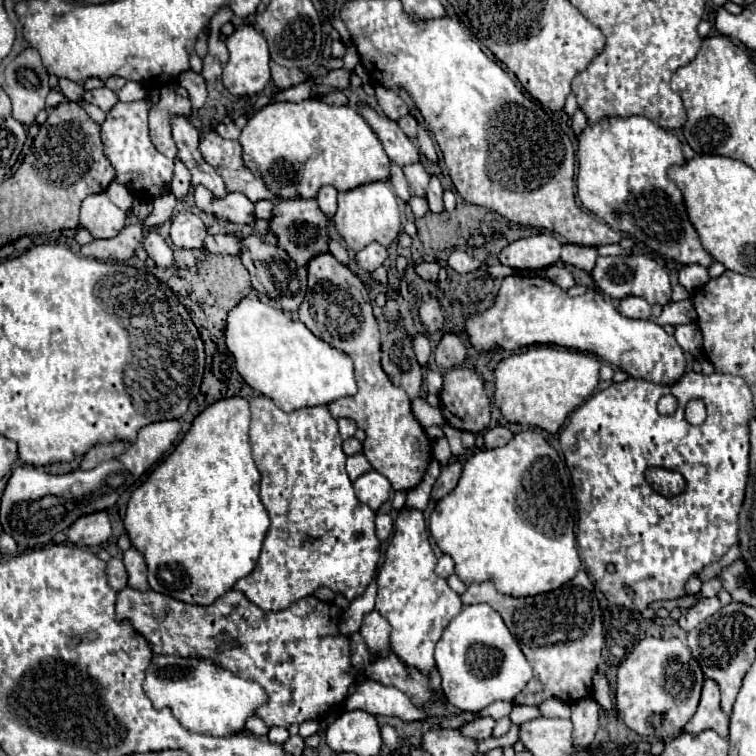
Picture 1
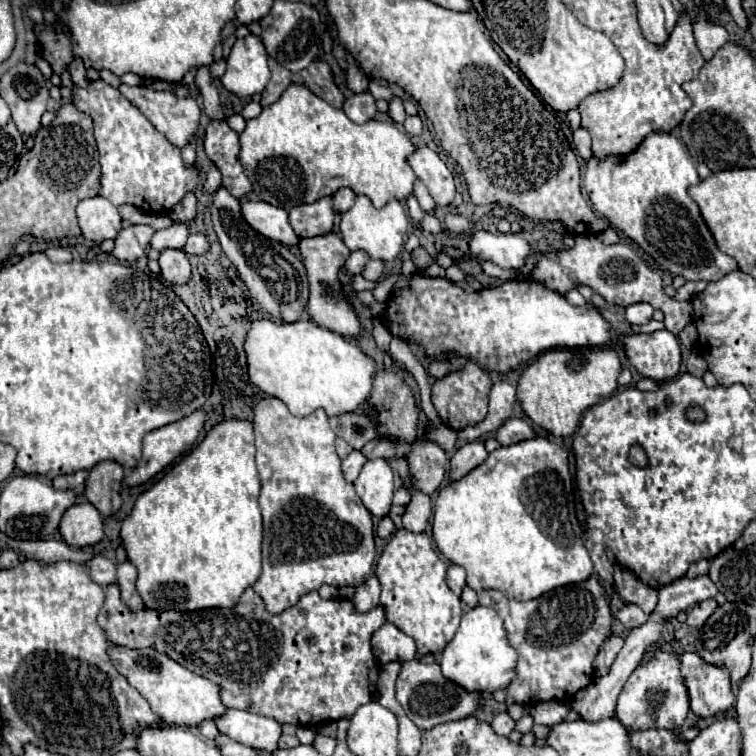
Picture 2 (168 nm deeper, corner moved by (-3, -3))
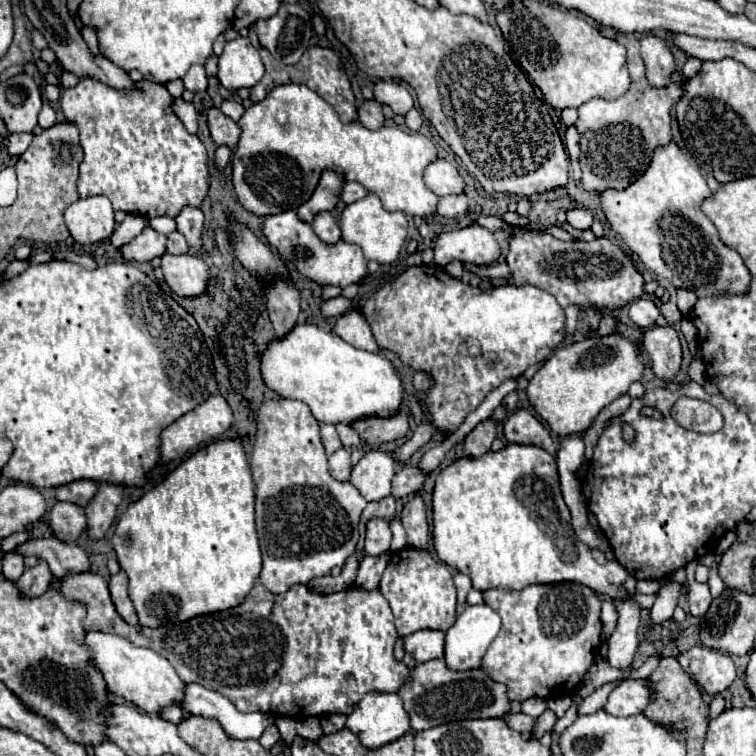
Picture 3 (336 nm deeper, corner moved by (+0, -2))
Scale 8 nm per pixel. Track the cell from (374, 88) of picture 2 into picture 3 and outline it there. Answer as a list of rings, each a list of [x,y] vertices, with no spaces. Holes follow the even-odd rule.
[[[379,81],[373,91],[375,99],[383,105],[389,105],[397,115],[405,115],[414,106],[411,93],[399,81]]]

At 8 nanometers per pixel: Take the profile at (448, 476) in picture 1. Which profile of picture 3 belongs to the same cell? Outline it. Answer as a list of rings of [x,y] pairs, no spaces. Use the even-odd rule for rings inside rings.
[[[485,419],[481,421],[471,433],[467,433],[463,447],[465,447],[465,455],[467,457],[479,457],[483,453],[487,453],[491,449],[493,439],[497,437],[497,421],[495,419]]]

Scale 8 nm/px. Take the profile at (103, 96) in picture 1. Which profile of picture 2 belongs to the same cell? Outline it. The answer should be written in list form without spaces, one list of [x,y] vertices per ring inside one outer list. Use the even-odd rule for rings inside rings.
[[[74,60],[70,64],[70,76],[72,76],[72,82],[76,88],[88,88],[90,80],[86,78],[86,68],[84,68],[82,60]]]

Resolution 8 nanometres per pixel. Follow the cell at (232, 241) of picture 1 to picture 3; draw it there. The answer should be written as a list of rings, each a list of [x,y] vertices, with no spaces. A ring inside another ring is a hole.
[[[173,231],[167,235],[167,253],[173,253],[173,255],[185,255],[187,253],[185,237],[179,231]]]

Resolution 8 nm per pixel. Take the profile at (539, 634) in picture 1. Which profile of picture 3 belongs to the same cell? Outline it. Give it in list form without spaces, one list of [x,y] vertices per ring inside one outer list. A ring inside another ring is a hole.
[[[547,583],[547,585],[527,585],[521,591],[499,591],[489,589],[483,593],[485,603],[501,615],[501,631],[487,649],[481,669],[499,683],[505,683],[509,689],[511,701],[525,701],[529,697],[557,697],[557,695],[573,695],[579,681],[595,661],[595,655],[601,645],[601,597],[581,585],[581,583]],[[545,595],[557,595],[555,599],[547,599]],[[539,603],[541,603],[541,615],[539,615]]]

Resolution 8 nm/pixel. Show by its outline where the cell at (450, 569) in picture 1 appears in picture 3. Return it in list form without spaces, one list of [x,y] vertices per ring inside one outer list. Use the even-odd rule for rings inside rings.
[[[463,573],[455,575],[455,587],[457,587],[457,603],[465,605],[467,603],[467,593],[471,589],[471,579]]]

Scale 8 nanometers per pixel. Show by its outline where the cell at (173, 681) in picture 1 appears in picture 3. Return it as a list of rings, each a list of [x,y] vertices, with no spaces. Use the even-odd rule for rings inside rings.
[[[87,631],[85,645],[91,651],[89,663],[101,671],[107,683],[107,691],[115,697],[121,697],[127,703],[137,705],[145,713],[159,713],[161,707],[169,707],[177,703],[177,699],[181,699],[185,681],[177,677],[171,663],[165,657],[157,655],[157,651],[135,647],[131,645],[131,641],[103,631]]]

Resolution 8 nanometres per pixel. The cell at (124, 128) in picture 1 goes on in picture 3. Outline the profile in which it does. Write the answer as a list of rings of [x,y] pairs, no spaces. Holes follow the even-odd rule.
[[[81,79],[75,87],[63,89],[61,109],[69,123],[79,129],[83,161],[79,165],[77,191],[79,197],[105,195],[115,211],[145,215],[147,219],[167,215],[177,217],[183,207],[201,207],[209,189],[209,163],[205,145],[197,135],[189,133],[171,109],[173,97],[165,85],[153,81],[137,81],[131,89],[119,91],[97,79]]]

